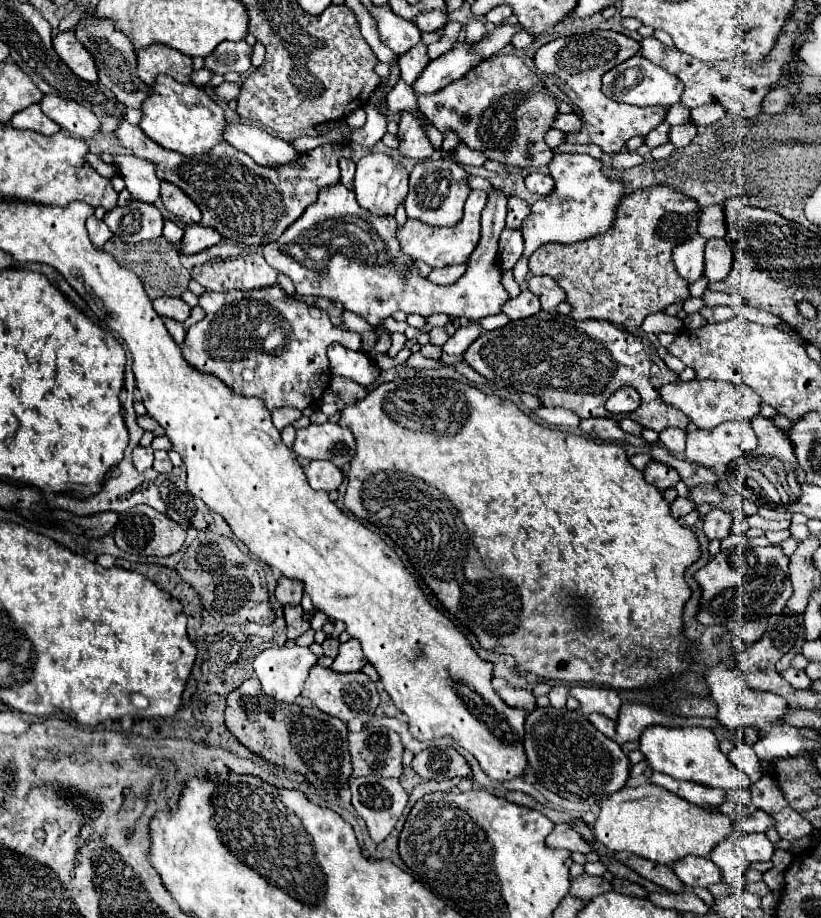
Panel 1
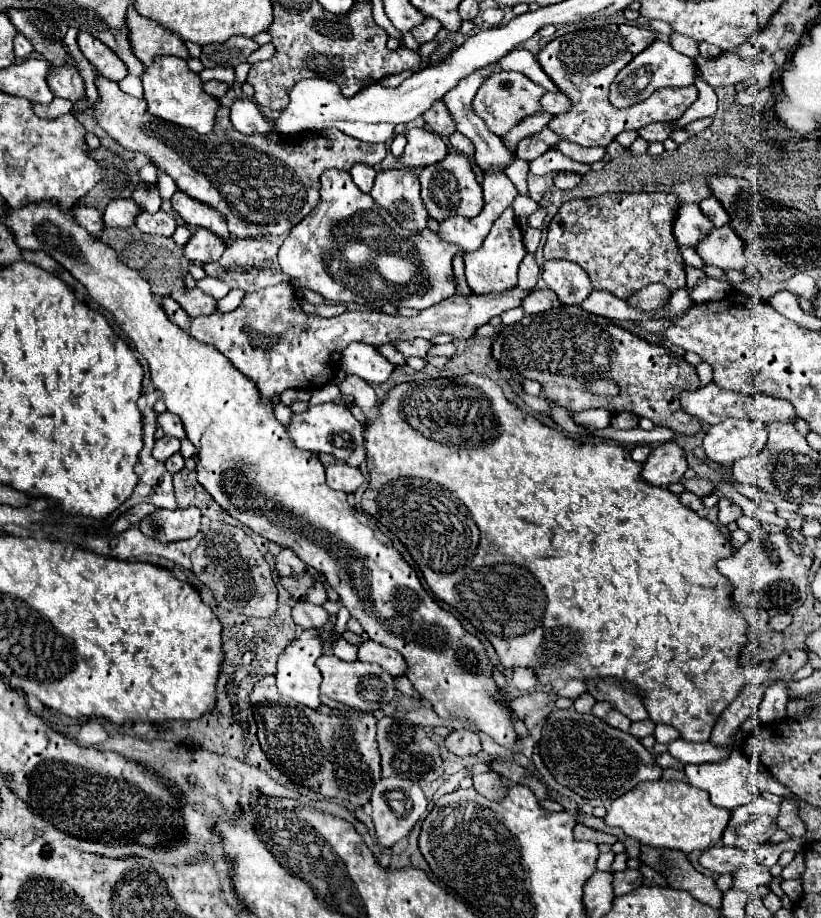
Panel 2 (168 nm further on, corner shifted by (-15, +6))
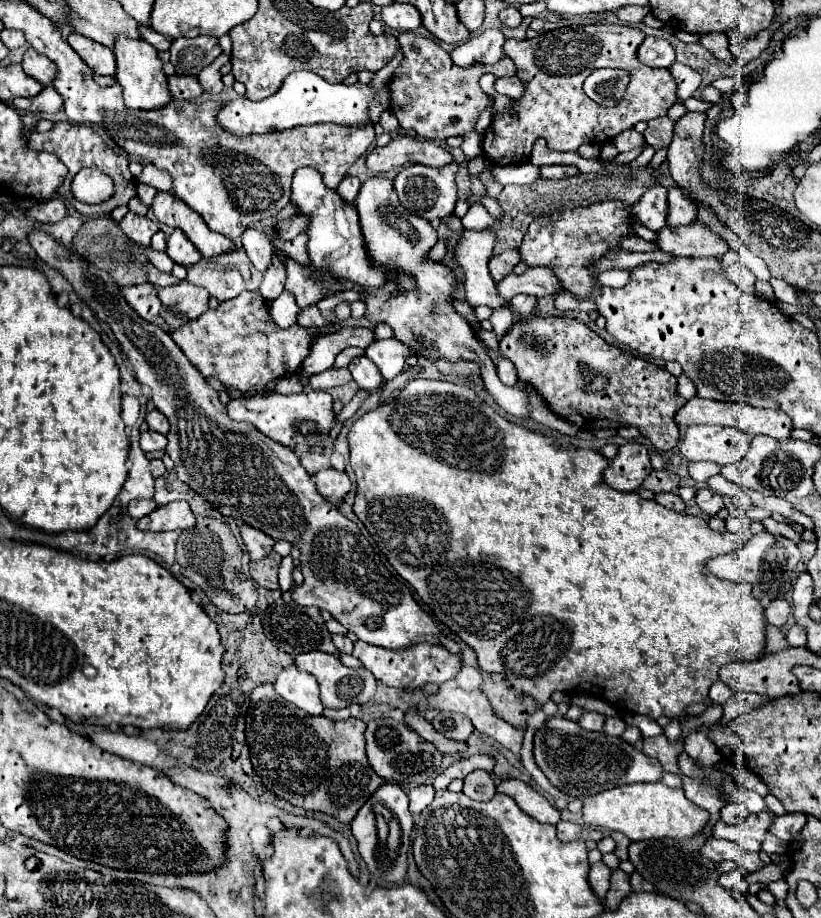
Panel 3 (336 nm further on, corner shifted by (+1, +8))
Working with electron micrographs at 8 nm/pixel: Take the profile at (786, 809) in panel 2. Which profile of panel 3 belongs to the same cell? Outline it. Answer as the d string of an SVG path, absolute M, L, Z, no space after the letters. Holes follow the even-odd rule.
M760 811L760 815L752 813L744 823L738 825L724 825L722 821L718 821L714 825L714 837L718 839L730 839L734 843L742 843L744 839L756 839L762 841L768 833L768 827L774 823L774 813L772 811Z

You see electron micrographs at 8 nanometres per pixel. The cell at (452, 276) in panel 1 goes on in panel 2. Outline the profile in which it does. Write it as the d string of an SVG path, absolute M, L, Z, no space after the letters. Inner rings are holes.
M506 207L504 213L494 221L484 245L472 253L464 253L464 275L470 289L478 295L482 293L498 293L504 287L518 285L518 265L524 259L526 249L520 239L520 227L516 223L516 215L512 207Z

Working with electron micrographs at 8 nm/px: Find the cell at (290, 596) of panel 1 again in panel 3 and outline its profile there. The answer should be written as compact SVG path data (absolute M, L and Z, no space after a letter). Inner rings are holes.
M242 525L240 531L242 531L242 539L246 543L246 549L248 549L252 561L264 559L264 555L268 555L268 551L274 549L274 539L264 535L262 531L248 527L248 525Z

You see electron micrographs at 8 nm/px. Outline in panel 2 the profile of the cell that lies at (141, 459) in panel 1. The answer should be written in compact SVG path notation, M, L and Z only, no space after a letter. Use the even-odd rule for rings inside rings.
M164 435L162 439L156 439L156 445L154 445L152 455L154 455L158 461L166 461L170 455L174 455L174 453L178 453L178 451L180 451L180 439Z

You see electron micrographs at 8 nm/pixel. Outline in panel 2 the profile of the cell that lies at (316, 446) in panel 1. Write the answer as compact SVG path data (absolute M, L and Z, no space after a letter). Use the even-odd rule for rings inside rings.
M334 401L322 405L310 405L304 413L294 413L286 429L298 449L310 453L330 453L340 461L344 461L354 449L364 445L362 425L354 419L354 415L344 405L338 405Z

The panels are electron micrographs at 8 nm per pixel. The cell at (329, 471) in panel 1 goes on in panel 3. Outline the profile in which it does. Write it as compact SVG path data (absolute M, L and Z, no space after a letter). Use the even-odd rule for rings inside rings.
M322 469L314 475L314 483L316 489L320 491L320 495L324 497L336 497L342 499L348 491L350 491L350 479L344 471L336 471L336 469Z

